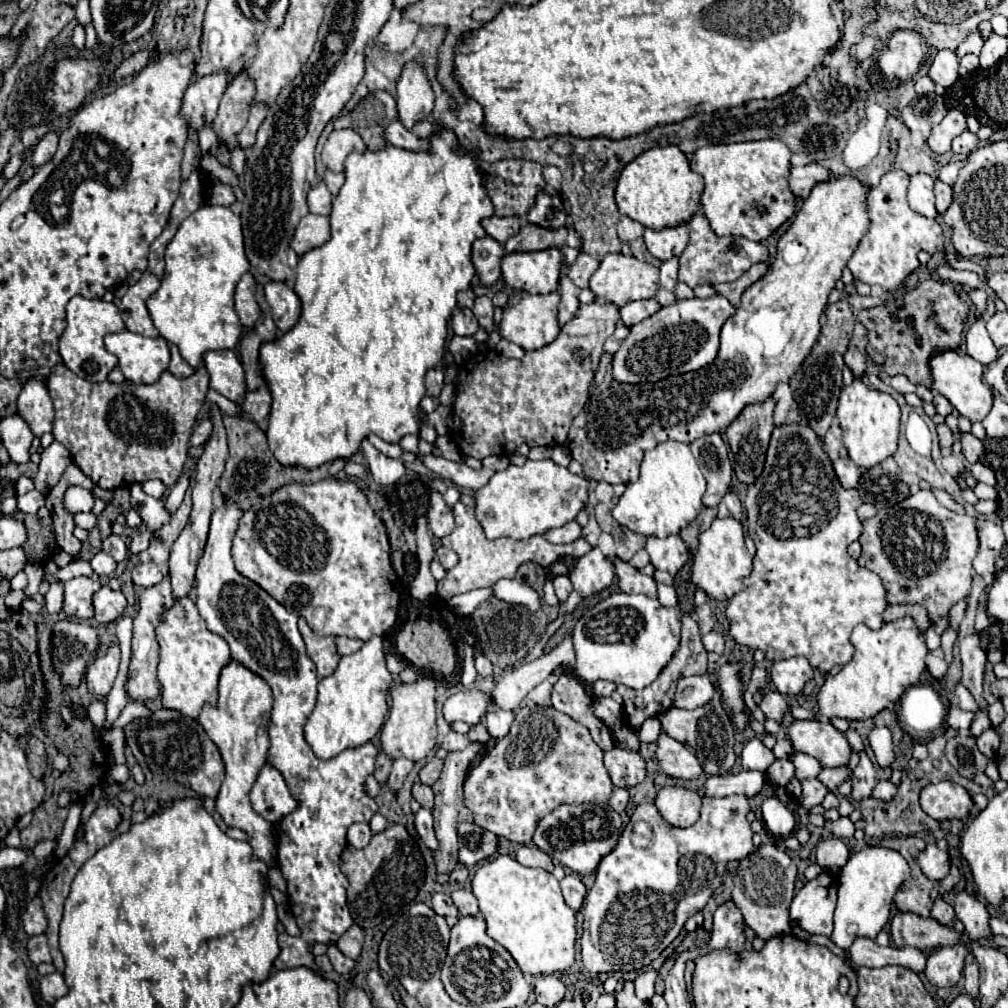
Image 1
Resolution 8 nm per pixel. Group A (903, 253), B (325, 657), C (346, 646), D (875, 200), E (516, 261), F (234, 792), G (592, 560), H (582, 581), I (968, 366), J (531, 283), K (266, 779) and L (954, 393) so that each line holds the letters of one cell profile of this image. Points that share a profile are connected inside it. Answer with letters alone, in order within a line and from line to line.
A D
B
C
E J
F
G H
I L
K

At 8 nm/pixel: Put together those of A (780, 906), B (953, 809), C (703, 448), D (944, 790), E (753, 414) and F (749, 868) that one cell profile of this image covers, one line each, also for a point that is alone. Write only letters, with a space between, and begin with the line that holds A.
A F
B D
C
E

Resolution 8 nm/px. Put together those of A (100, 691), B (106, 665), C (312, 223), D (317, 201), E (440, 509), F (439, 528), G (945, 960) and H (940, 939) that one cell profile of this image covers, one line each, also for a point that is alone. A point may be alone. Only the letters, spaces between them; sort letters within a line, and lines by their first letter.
A B
C
D
E F
G
H

